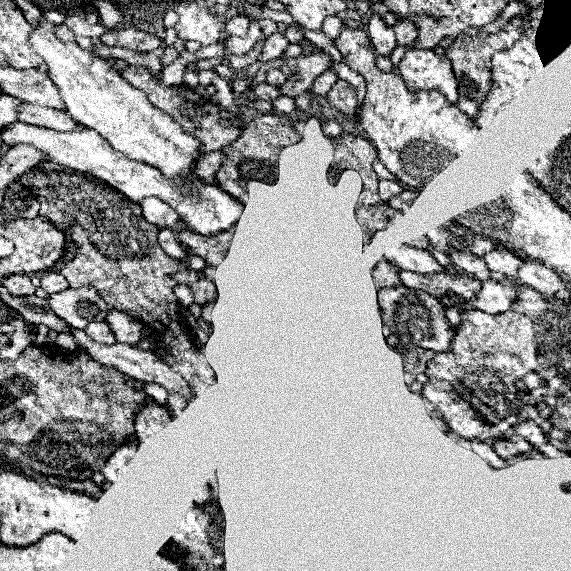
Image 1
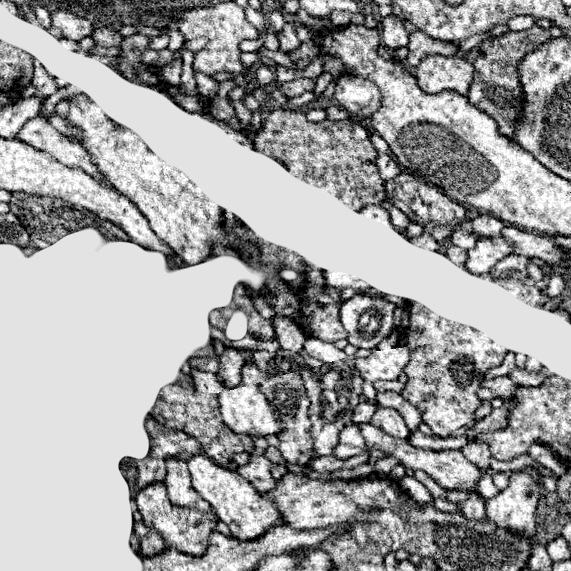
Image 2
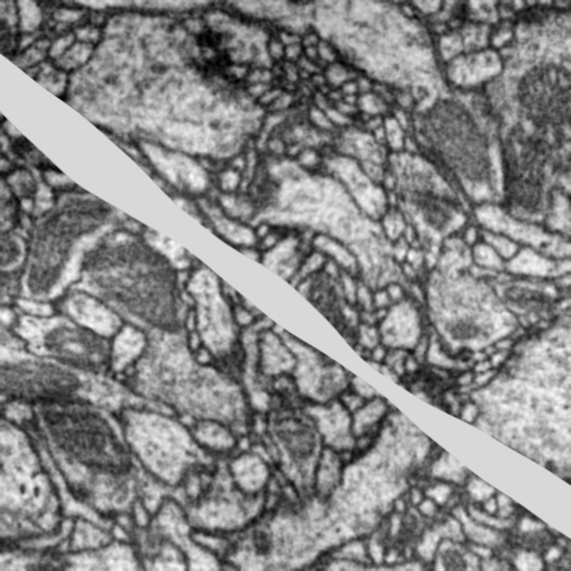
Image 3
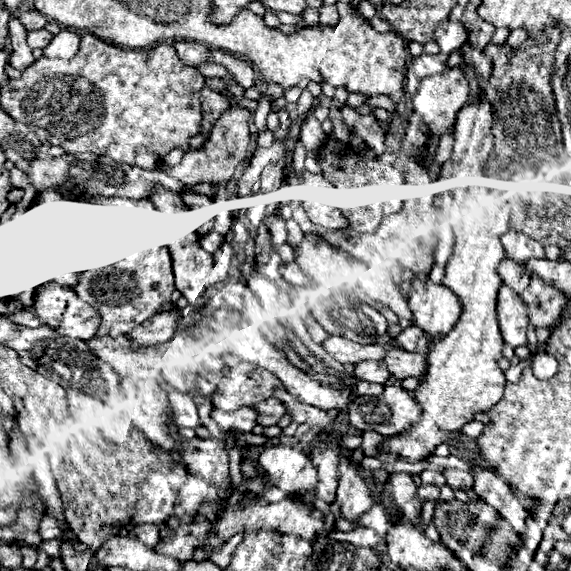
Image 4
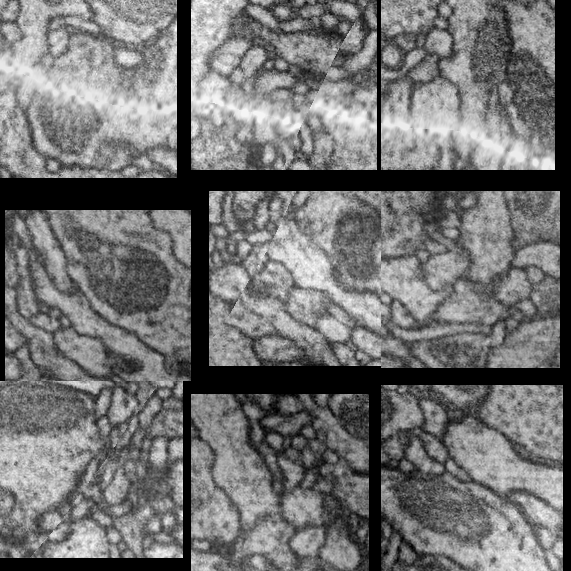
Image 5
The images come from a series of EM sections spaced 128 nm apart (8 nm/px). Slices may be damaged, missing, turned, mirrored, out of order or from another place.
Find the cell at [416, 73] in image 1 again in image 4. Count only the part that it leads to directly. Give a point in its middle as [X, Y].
[437, 100]

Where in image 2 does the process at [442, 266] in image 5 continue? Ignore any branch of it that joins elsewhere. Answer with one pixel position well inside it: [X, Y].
[389, 361]

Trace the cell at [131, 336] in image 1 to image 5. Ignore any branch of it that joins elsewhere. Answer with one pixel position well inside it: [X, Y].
[43, 239]

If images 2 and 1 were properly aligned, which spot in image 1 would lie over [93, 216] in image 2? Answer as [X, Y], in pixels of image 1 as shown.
[102, 184]

